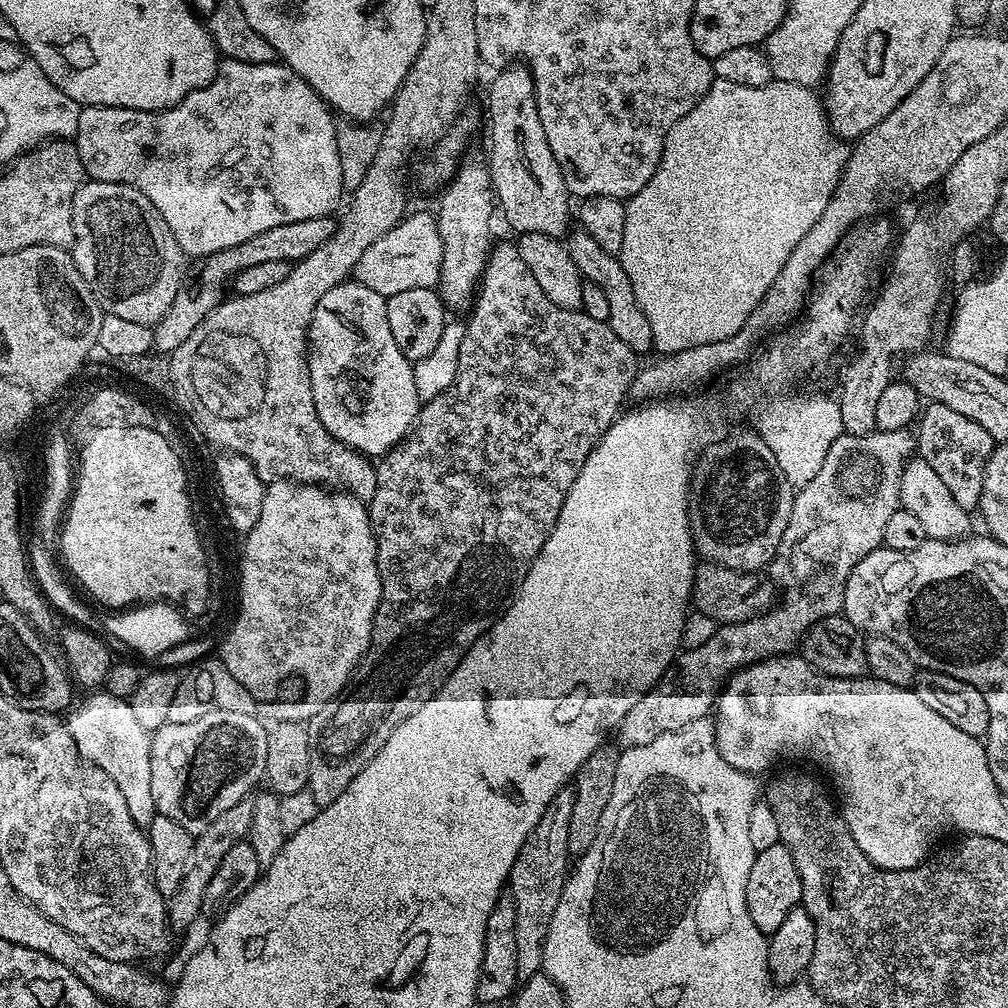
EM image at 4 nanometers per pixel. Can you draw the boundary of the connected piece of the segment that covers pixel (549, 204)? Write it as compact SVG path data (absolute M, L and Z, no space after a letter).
M513 62L507 68L501 68L495 73L496 76L492 80L492 85L488 88L488 124L492 127L492 145L489 146L488 160L486 159L486 167L490 178L492 179L492 191L494 193L495 203L504 211L504 220L510 227L516 231L516 234L523 234L525 232L533 232L534 234L546 234L547 236L554 236L557 238L567 237L570 231L570 225L574 220L574 204L570 199L566 182L563 180L562 170L559 169L558 159L554 158L554 153L550 150L550 142L546 142L546 130L542 130L542 118L538 118L538 104L536 102L536 95L534 94L534 78L532 72L520 62Z

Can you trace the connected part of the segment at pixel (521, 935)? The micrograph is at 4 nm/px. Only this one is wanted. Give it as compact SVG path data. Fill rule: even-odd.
M565 786L552 799L550 806L546 806L546 814L538 818L538 826L534 826L530 838L526 838L508 876L507 887L514 902L514 946L518 950L520 982L537 975L544 967L546 934L550 934L550 922L554 918L558 898L562 898L564 882L568 879L570 871L568 850L570 810L574 810L574 794L571 787Z

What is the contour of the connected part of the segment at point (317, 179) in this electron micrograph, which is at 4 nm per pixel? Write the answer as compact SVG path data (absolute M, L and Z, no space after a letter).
M227 58L221 59L220 67L216 70L216 77L205 88L194 90L182 98L174 107L161 112L143 112L142 110L126 110L125 108L93 108L81 107L78 118L78 130L74 143L78 150L78 158L82 158L85 173L93 180L125 184L150 198L154 202L154 210L166 218L166 226L174 234L178 246L185 257L203 258L210 254L218 254L222 250L230 250L264 230L271 230L274 226L282 226L286 222L302 222L306 218L332 216L335 208L340 204L340 195L345 195L342 180L341 163L338 158L338 142L336 141L337 121L333 113L321 96L306 83L294 70L290 70L283 63L251 64L238 62Z

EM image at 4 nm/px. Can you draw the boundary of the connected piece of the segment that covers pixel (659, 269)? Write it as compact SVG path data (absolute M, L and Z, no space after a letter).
M775 78L766 86L738 86L738 82L713 79L710 90L706 90L703 98L666 134L660 161L646 186L635 192L624 205L626 231L622 234L622 246L618 253L620 265L630 277L634 298L638 306L642 306L642 314L646 314L646 322L650 322L652 347L657 353L681 352L715 340L728 340L742 330L782 266L786 266L786 258L790 258L794 246L798 246L798 242L806 236L806 230L810 230L826 208L826 202L832 197L844 172L849 151L845 141L833 136L828 126L828 113L824 110L821 97L813 89Z

